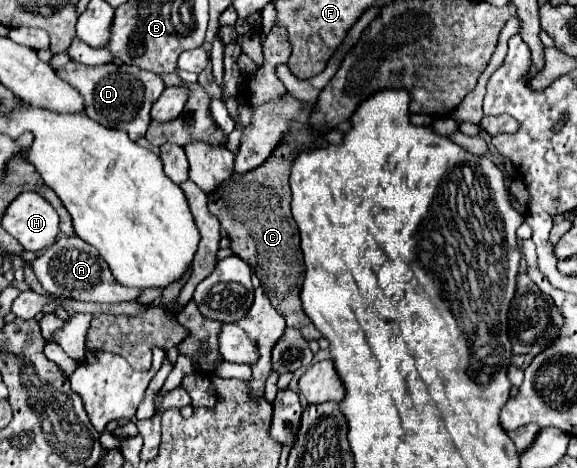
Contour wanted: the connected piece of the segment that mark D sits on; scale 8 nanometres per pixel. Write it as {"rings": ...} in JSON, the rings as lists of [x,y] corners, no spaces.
{"rings":[[[70,61],[68,65],[60,67],[56,71],[60,79],[70,83],[84,99],[84,113],[102,123],[104,127],[122,129],[128,133],[132,141],[138,141],[146,135],[146,129],[150,125],[150,107],[164,91],[164,83],[158,75],[152,75],[150,71],[140,71],[132,65],[82,65],[78,61]]]}

